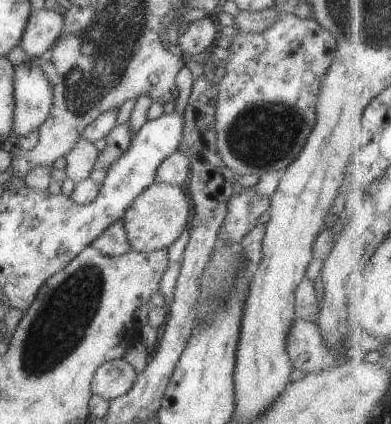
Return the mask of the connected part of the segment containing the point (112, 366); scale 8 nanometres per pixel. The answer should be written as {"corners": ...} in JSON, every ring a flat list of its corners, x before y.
{"corners":[[123,358,103,362,93,372,90,390,93,396,111,401,122,396,135,381,137,373]]}

